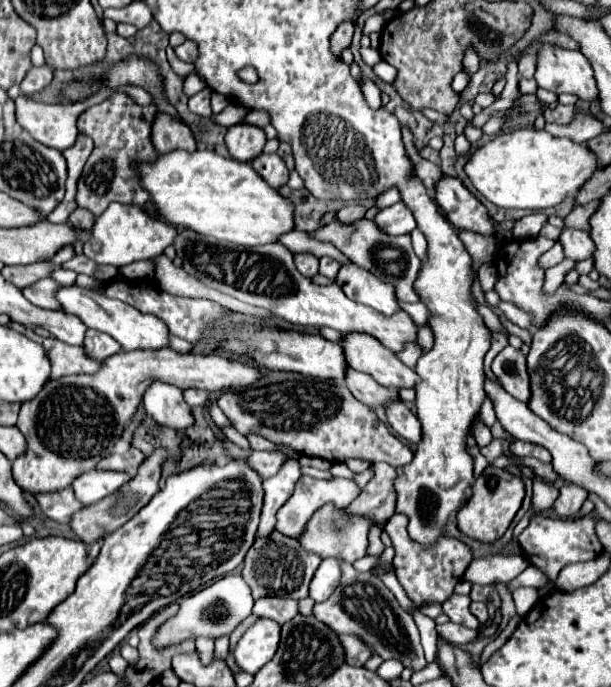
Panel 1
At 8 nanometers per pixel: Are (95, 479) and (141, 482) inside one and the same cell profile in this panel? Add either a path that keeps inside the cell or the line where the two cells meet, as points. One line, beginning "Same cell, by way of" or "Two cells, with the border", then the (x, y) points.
Two cells, with the border (84, 505), (94, 504), (106, 498), (109, 494), (114, 494), (125, 482), (132, 478), (132, 474)

